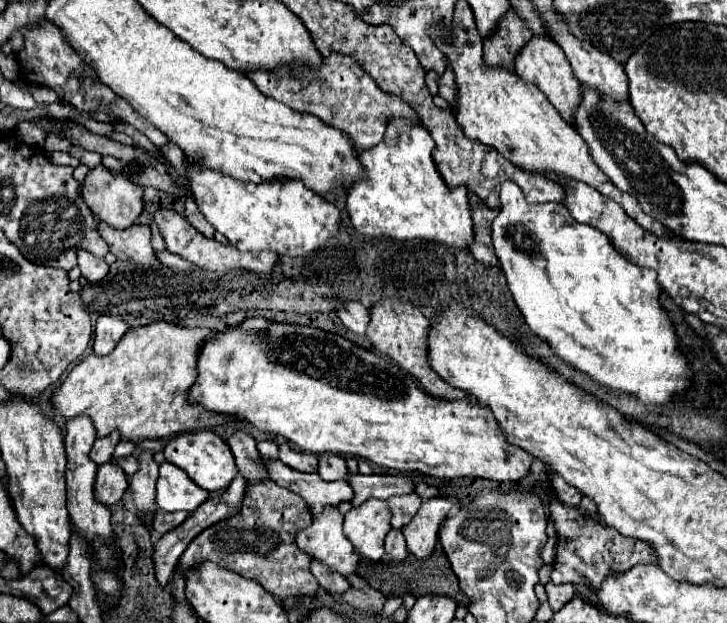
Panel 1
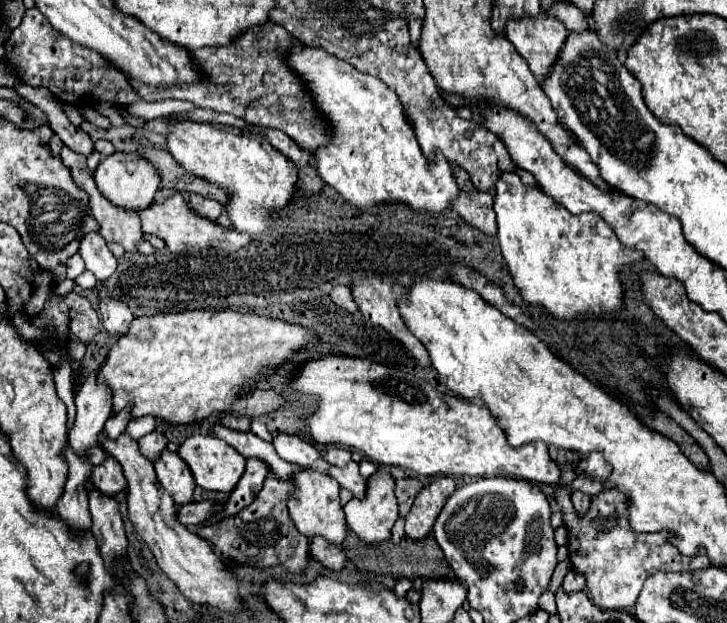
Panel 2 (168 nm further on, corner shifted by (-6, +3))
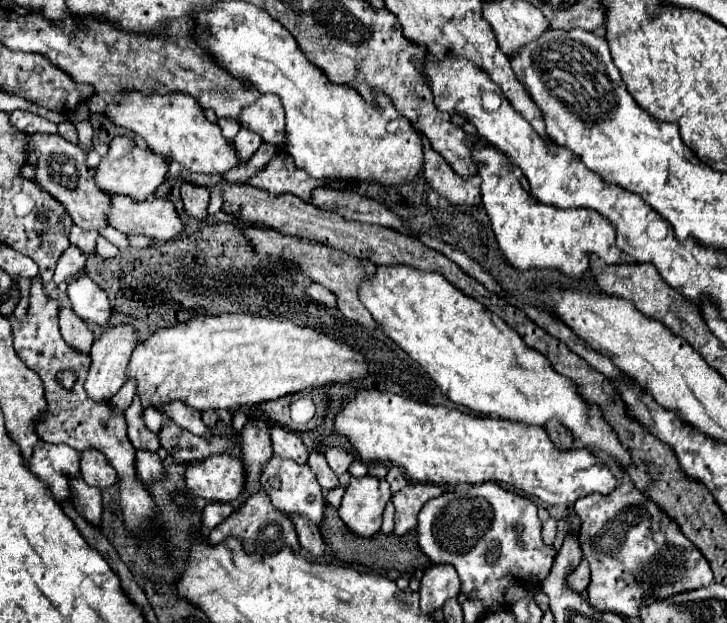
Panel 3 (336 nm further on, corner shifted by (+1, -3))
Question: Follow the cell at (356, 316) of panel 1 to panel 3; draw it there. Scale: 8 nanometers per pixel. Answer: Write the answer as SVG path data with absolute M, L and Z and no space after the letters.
M320 284L308 286L306 292L308 292L310 298L314 298L316 302L320 302L320 304L324 304L324 306L330 306L330 308L336 306L336 296L334 296L328 288L324 288L324 286L320 286Z

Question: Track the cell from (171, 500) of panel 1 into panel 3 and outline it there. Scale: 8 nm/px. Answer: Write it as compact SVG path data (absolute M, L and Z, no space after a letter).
M136 452L136 470L144 484L160 482L166 476L164 462L156 452Z

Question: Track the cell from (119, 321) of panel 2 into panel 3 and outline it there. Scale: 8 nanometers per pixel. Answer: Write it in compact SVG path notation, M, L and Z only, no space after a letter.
M78 278L68 284L68 298L72 302L72 310L76 316L88 324L98 324L102 328L110 326L112 306L98 288L98 284L90 278Z

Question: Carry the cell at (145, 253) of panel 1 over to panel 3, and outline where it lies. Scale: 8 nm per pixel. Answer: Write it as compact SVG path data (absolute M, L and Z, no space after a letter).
M32 134L32 144L28 144L28 164L36 166L34 180L40 188L48 190L64 204L78 228L100 232L110 226L108 212L112 210L112 200L96 188L94 168L86 166L86 152L78 144L66 142L60 134Z

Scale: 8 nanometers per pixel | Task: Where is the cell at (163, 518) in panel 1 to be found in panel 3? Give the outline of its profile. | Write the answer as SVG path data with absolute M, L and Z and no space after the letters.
M206 504L204 506L204 510L202 510L202 516L200 516L200 524L202 524L202 528L208 532L208 530L212 530L214 526L218 526L220 522L224 522L228 516L230 516L230 512L234 512L234 508L230 506L230 504Z

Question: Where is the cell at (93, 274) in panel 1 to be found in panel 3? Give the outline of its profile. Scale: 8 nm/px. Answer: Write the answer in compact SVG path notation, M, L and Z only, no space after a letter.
M76 226L70 232L70 242L78 246L86 256L96 254L96 240L98 240L96 232L84 232L82 228L76 228Z

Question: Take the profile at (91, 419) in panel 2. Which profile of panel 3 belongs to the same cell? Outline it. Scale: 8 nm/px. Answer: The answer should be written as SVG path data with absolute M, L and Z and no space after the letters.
M130 326L106 328L104 334L94 340L92 352L90 352L92 366L90 366L88 378L86 378L86 382L84 382L84 390L86 390L86 394L88 394L90 400L94 400L94 402L104 402L104 404L106 404L106 402L118 392L118 388L124 384L124 370L126 370L126 366L128 366L132 348L136 348L138 342L140 342L140 338L136 336L136 332L134 332Z

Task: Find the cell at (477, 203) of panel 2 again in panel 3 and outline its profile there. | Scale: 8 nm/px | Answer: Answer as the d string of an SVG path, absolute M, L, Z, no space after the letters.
M422 136L422 146L424 146L424 176L428 184L446 200L452 204L466 204L466 206L478 206L482 202L480 194L480 176L476 174L470 180L460 178L450 164L432 150L430 140Z

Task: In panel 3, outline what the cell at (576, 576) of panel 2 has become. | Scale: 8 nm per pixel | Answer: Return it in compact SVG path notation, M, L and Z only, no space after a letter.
M584 560L568 574L566 578L566 586L574 592L584 592L584 588L590 584L590 572L588 572L588 564L584 564Z

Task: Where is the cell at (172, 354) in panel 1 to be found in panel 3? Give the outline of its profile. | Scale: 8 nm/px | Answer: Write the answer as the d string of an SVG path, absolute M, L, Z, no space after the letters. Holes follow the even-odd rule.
M250 314L196 316L188 322L158 328L134 348L126 368L126 380L136 380L136 392L144 408L162 408L168 402L180 400L186 406L206 412L218 408L236 410L264 402L256 410L268 420L292 430L316 428L326 412L324 392L300 390L328 382L358 380L362 376L366 376L364 358L346 344L288 320L254 318ZM302 396L312 396L318 410L310 422L294 424L290 420L290 404Z

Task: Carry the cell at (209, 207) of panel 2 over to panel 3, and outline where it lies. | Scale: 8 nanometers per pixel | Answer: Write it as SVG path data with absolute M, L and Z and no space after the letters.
M192 184L182 186L182 202L184 212L196 220L208 218L208 204L210 204L210 192L206 188L196 188Z

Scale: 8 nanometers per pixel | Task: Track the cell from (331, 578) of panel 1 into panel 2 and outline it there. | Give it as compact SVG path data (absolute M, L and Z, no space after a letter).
M311 538L311 554L327 568L331 570L341 570L345 566L345 554L341 546L335 546L331 542L327 542L325 538Z

